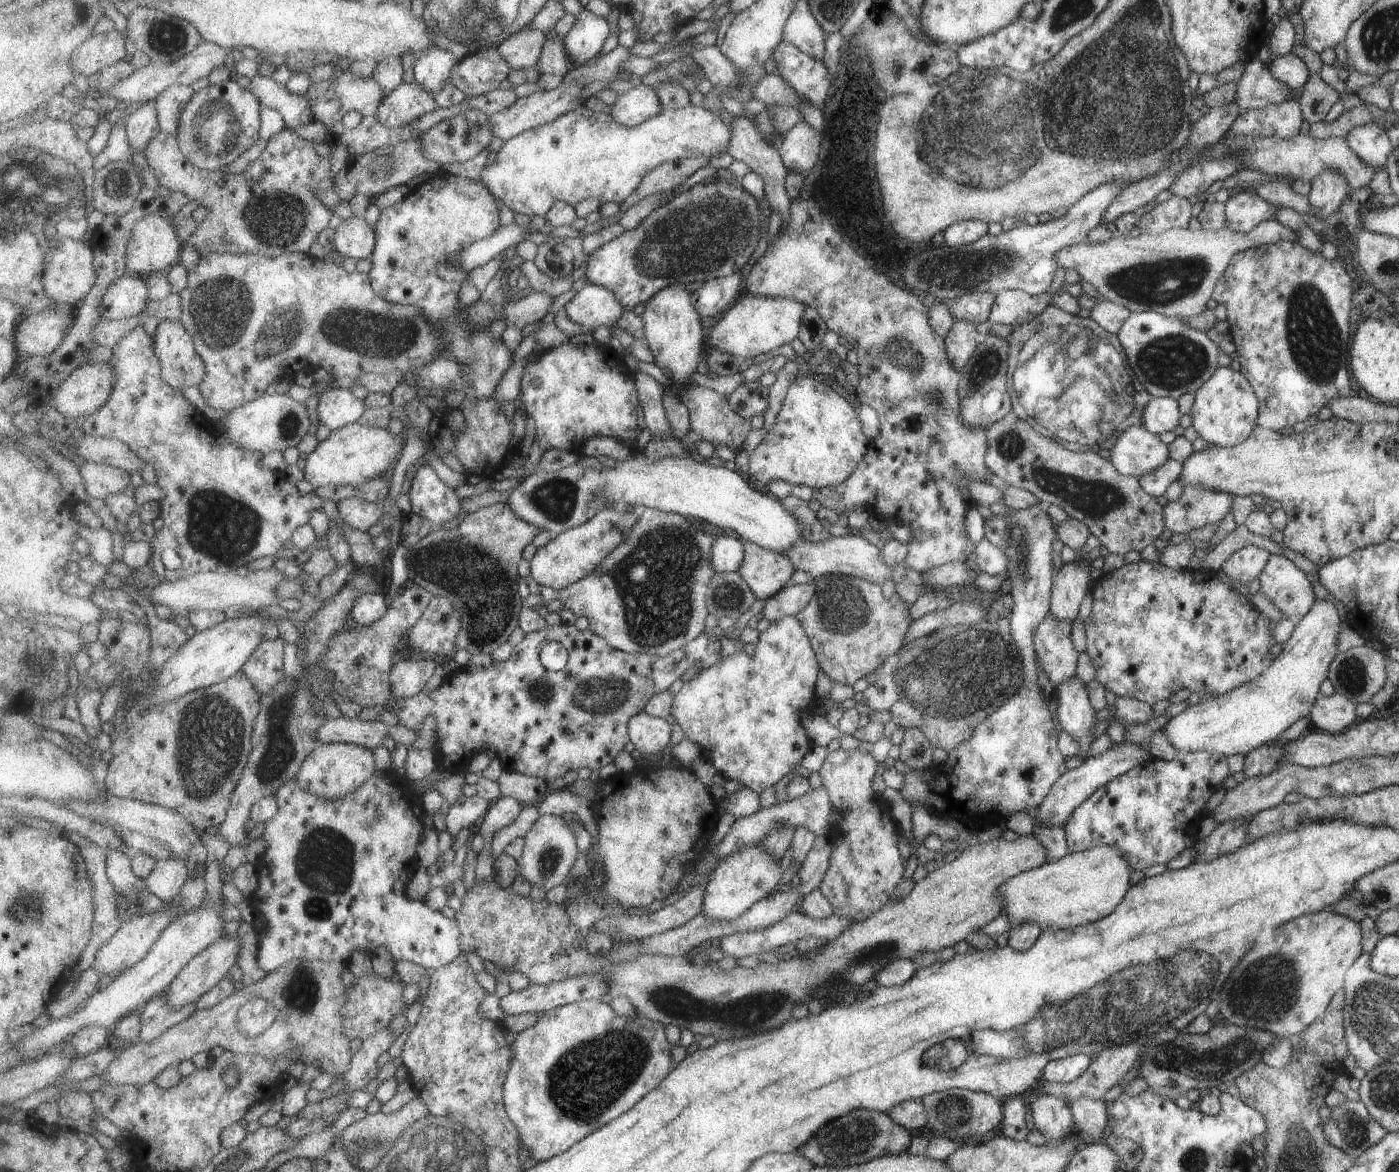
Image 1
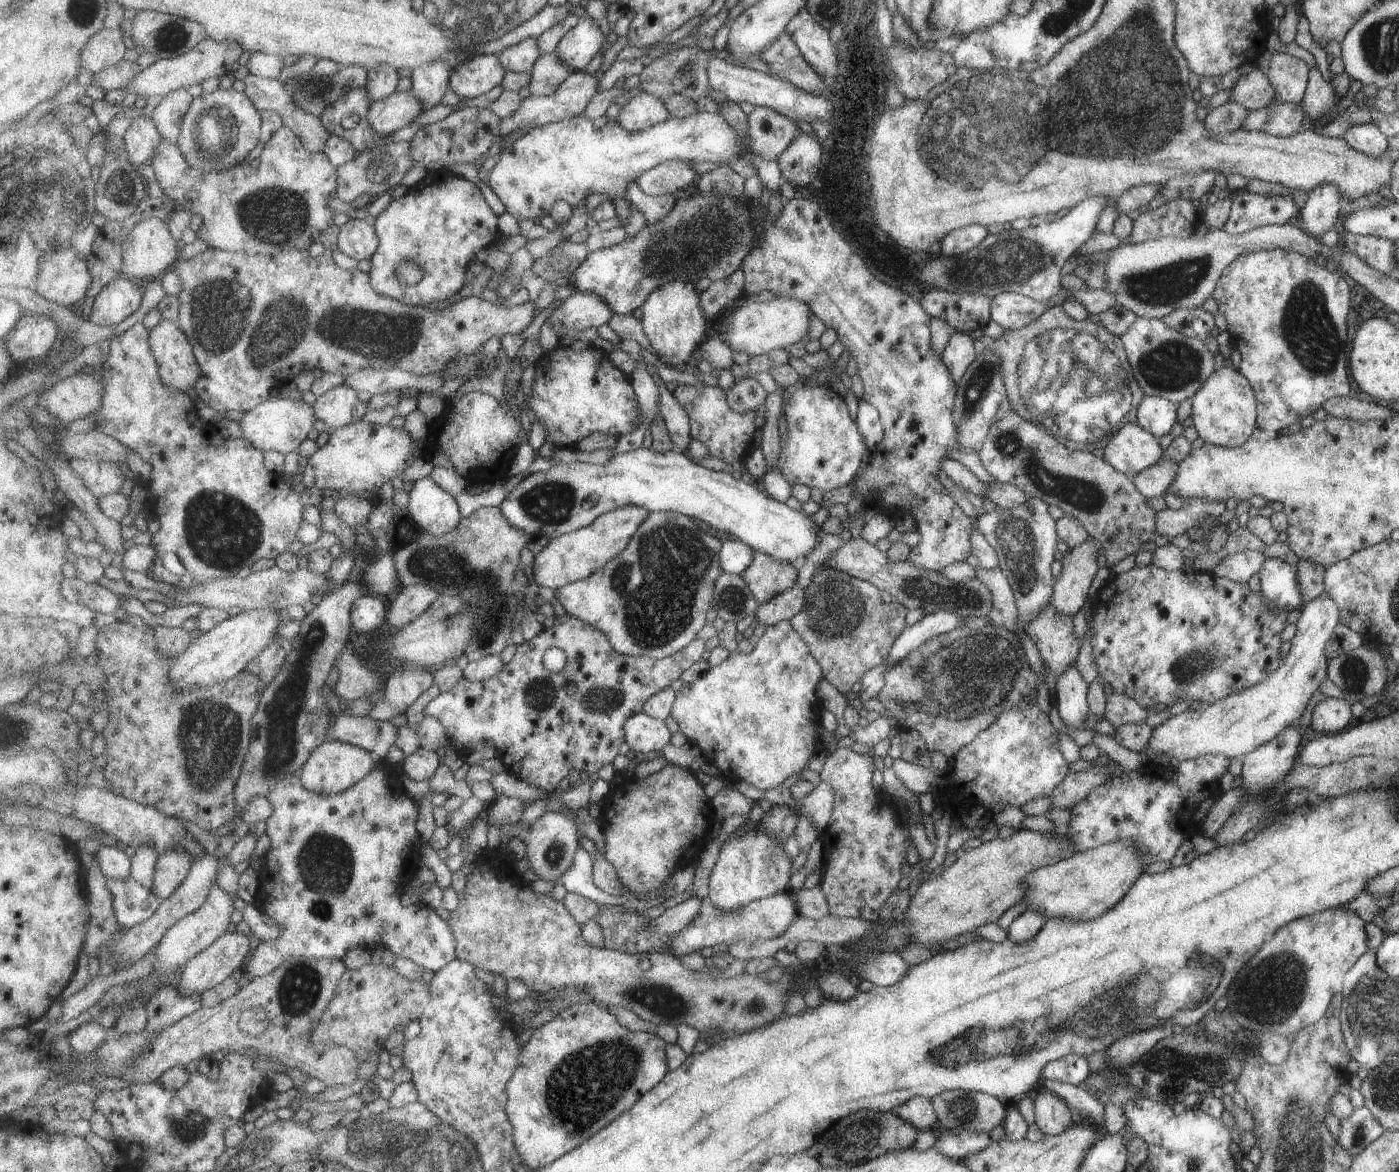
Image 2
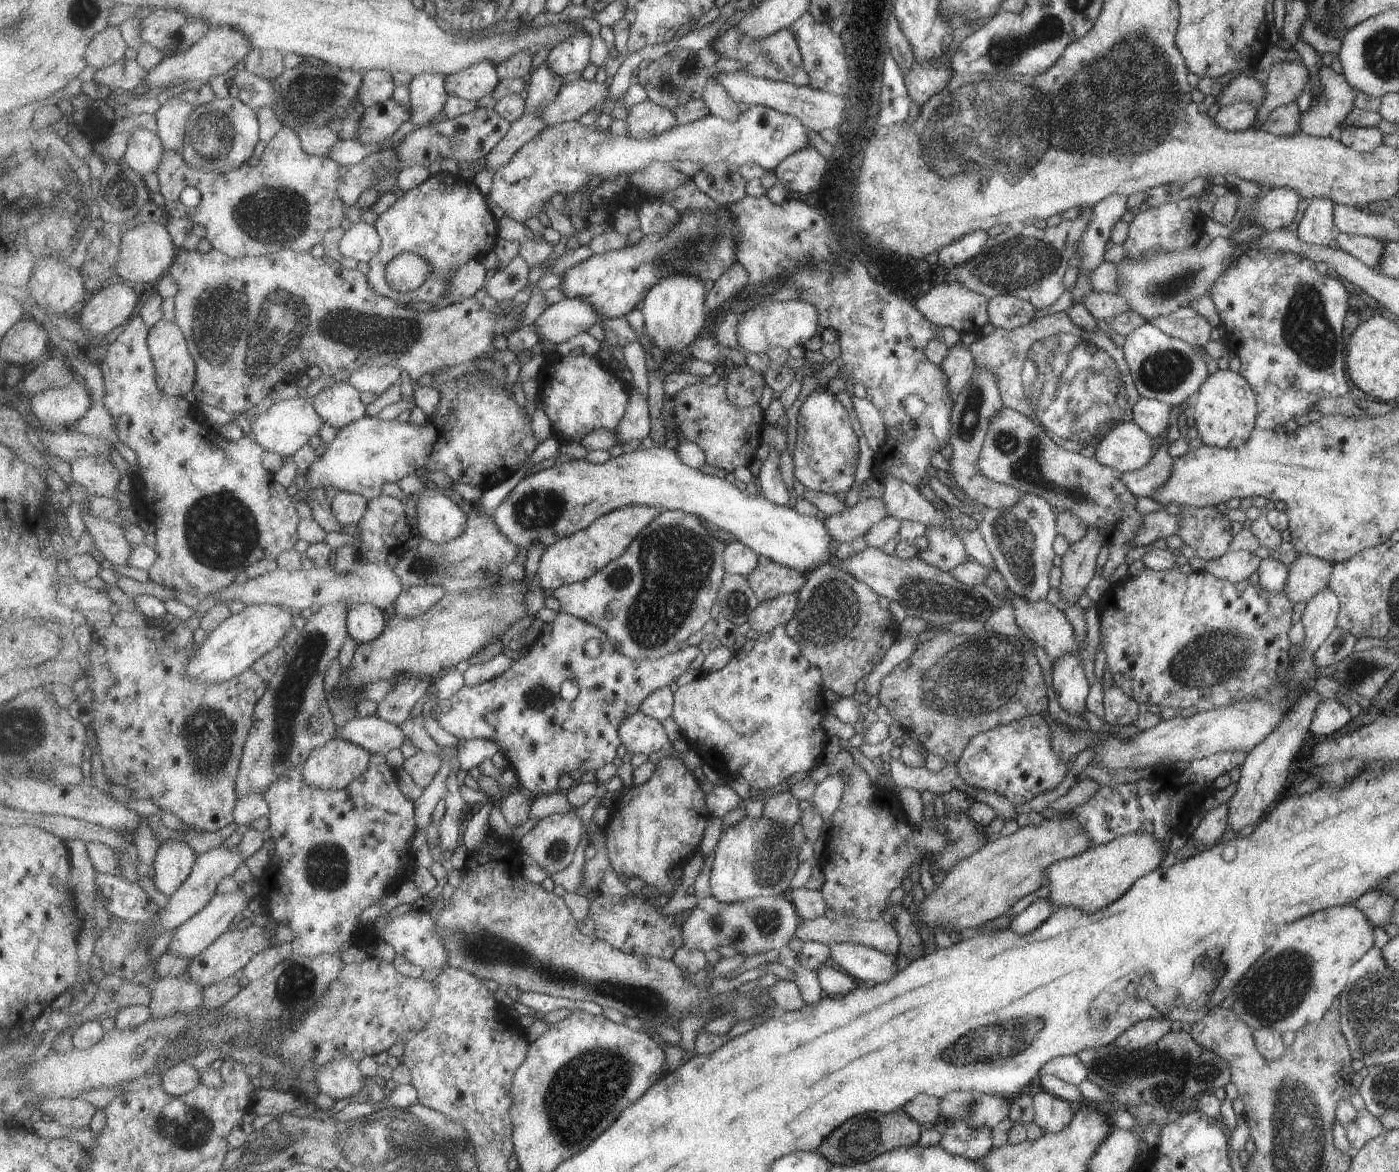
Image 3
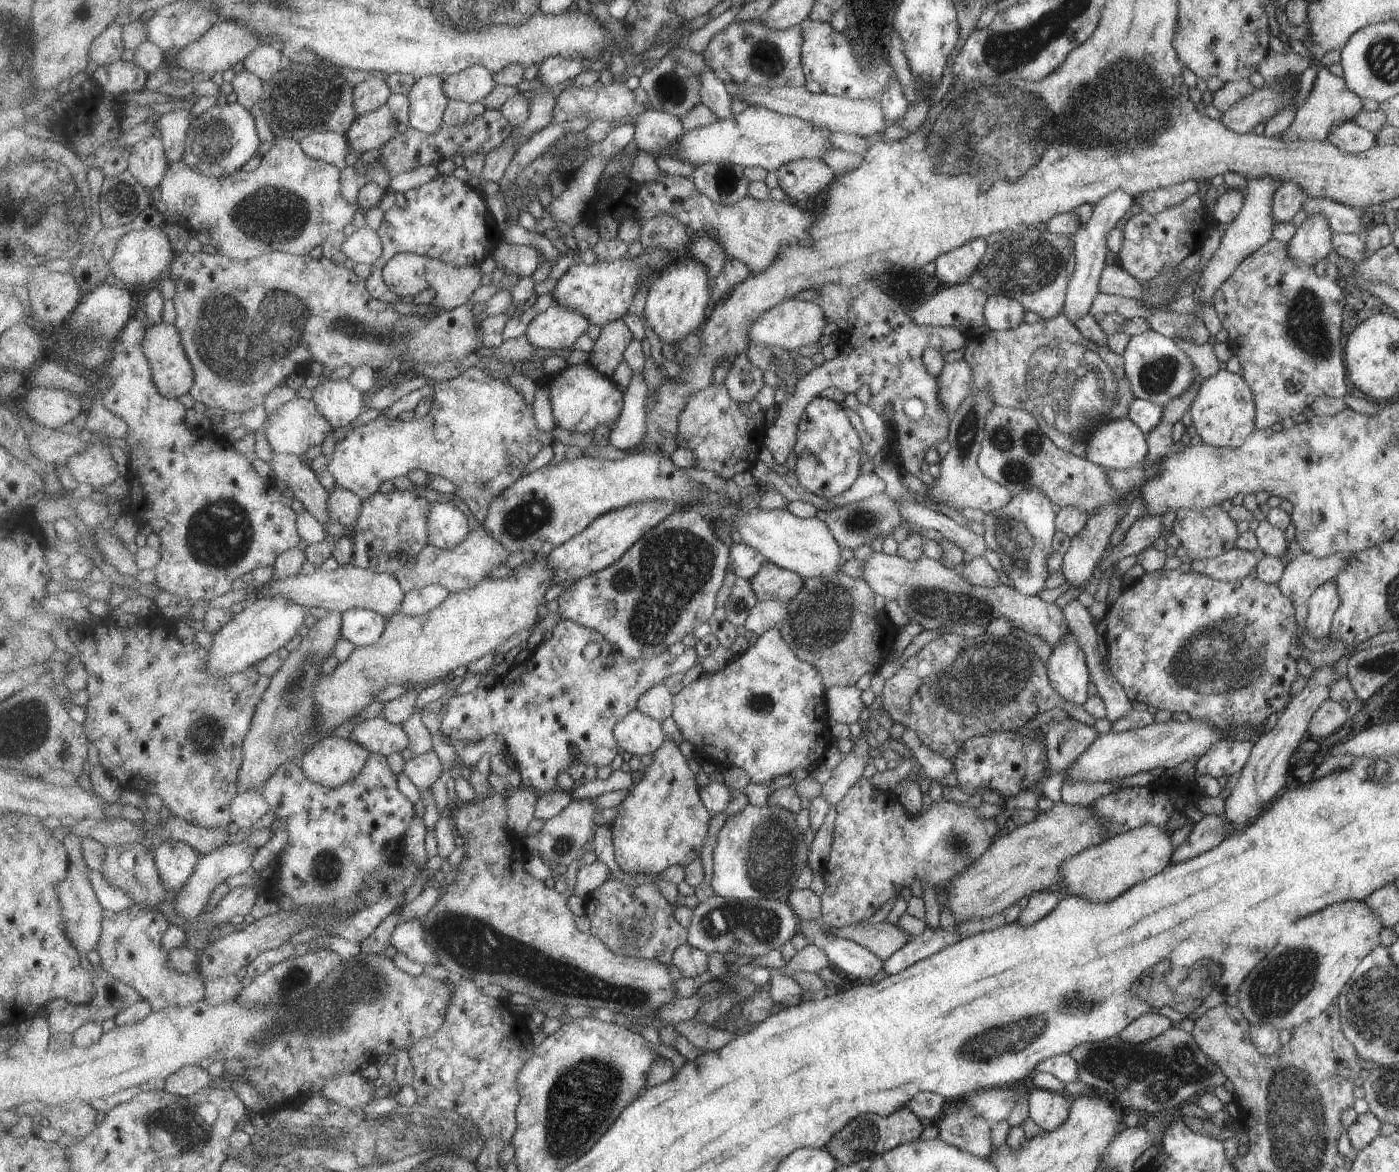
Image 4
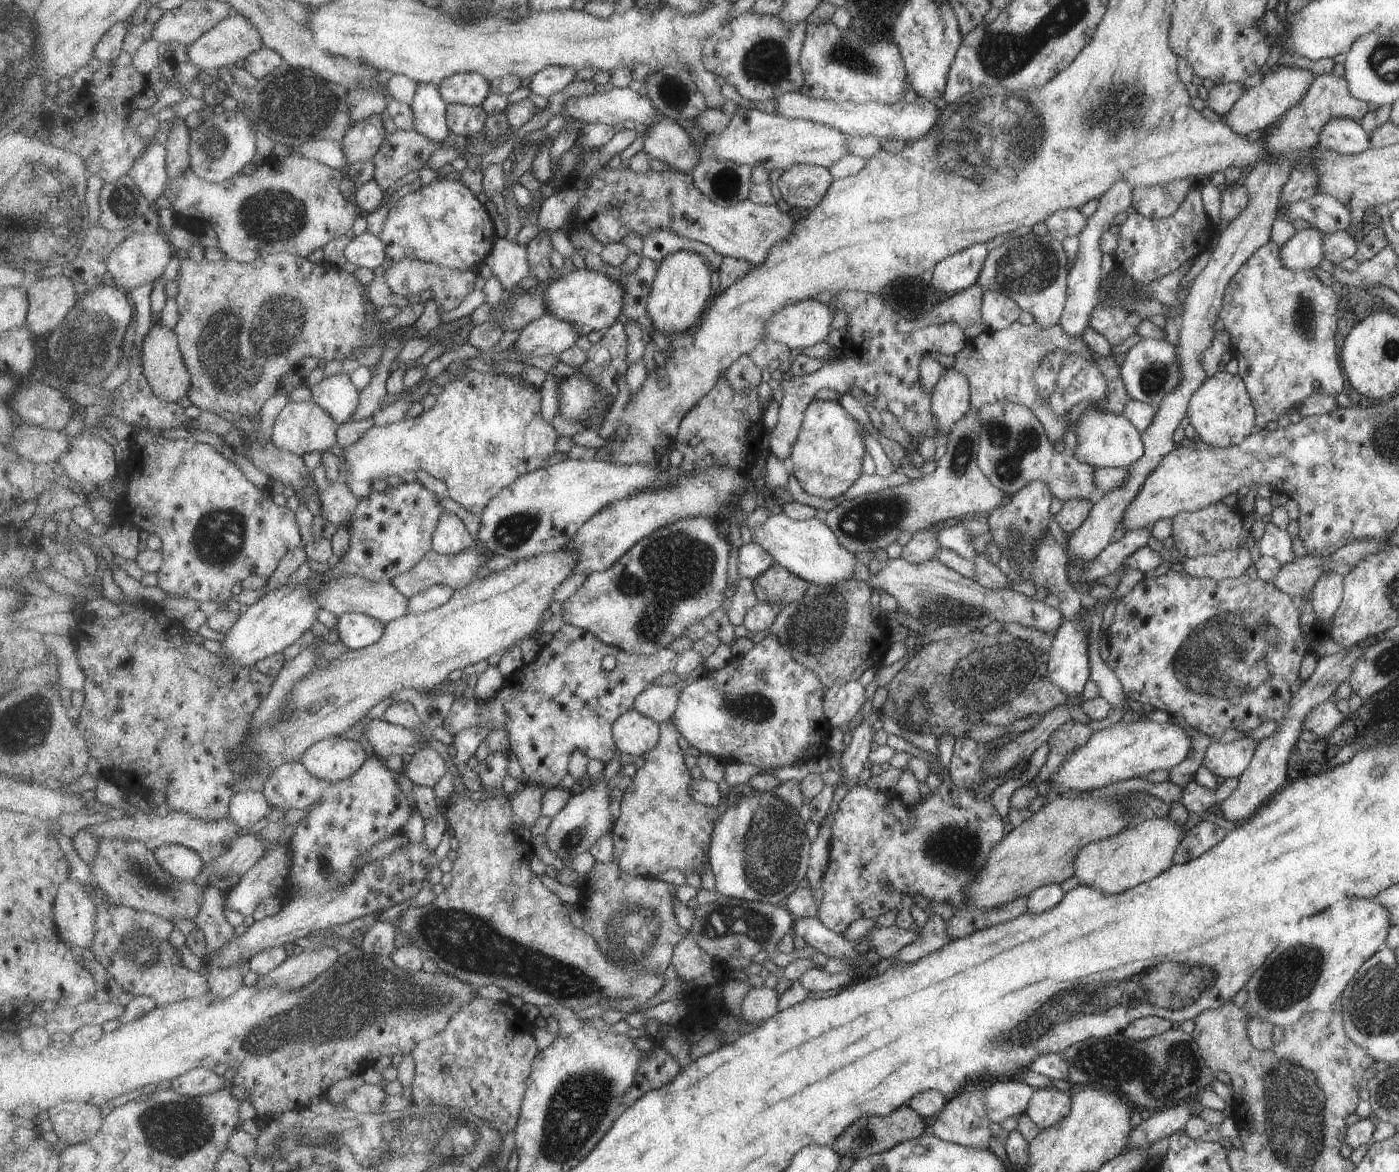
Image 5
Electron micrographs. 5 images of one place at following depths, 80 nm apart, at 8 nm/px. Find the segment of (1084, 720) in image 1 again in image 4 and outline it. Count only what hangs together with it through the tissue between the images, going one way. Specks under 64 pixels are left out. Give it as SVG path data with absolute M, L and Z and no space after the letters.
M1073 633L1064 637L1052 648L1046 660L1048 680L1056 692L1074 705L1082 705L1087 698L1086 658Z

